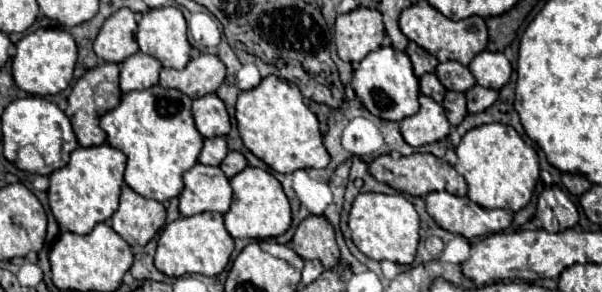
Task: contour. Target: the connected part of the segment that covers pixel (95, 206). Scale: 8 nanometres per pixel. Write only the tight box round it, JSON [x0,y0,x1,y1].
[49,143,127,235]

